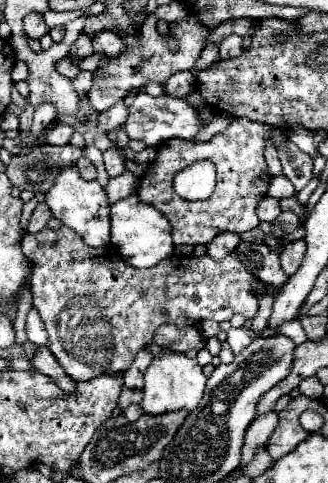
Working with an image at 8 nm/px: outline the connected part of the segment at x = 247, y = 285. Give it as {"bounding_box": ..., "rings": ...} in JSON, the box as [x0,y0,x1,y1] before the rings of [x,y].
{"bounding_box":[22,226,264,383],"rings":[[[61,226],[58,230],[42,229],[40,233],[36,235],[24,235],[22,239],[22,253],[24,257],[30,261],[32,265],[32,273],[30,273],[30,289],[32,289],[32,295],[34,295],[34,307],[38,309],[44,325],[46,325],[46,331],[48,331],[48,337],[50,337],[50,343],[48,343],[48,349],[52,351],[52,355],[58,359],[58,363],[64,367],[66,375],[76,381],[76,383],[82,383],[82,381],[90,381],[98,375],[116,375],[120,371],[126,371],[130,367],[130,363],[134,361],[136,353],[146,349],[152,341],[154,341],[154,333],[158,331],[160,325],[176,325],[176,327],[194,327],[198,325],[200,321],[206,321],[206,319],[214,319],[214,321],[230,321],[232,315],[244,315],[246,319],[252,319],[258,311],[258,297],[264,293],[264,285],[252,275],[246,271],[246,267],[240,263],[238,255],[236,253],[230,253],[230,257],[226,255],[224,259],[220,261],[214,261],[210,255],[204,255],[204,257],[196,257],[196,255],[190,255],[190,257],[170,257],[170,259],[164,259],[162,263],[158,263],[154,269],[136,269],[136,267],[130,267],[126,263],[122,263],[122,257],[112,249],[108,251],[108,255],[90,256],[88,253],[88,246],[85,245],[82,239],[66,226]]]}

